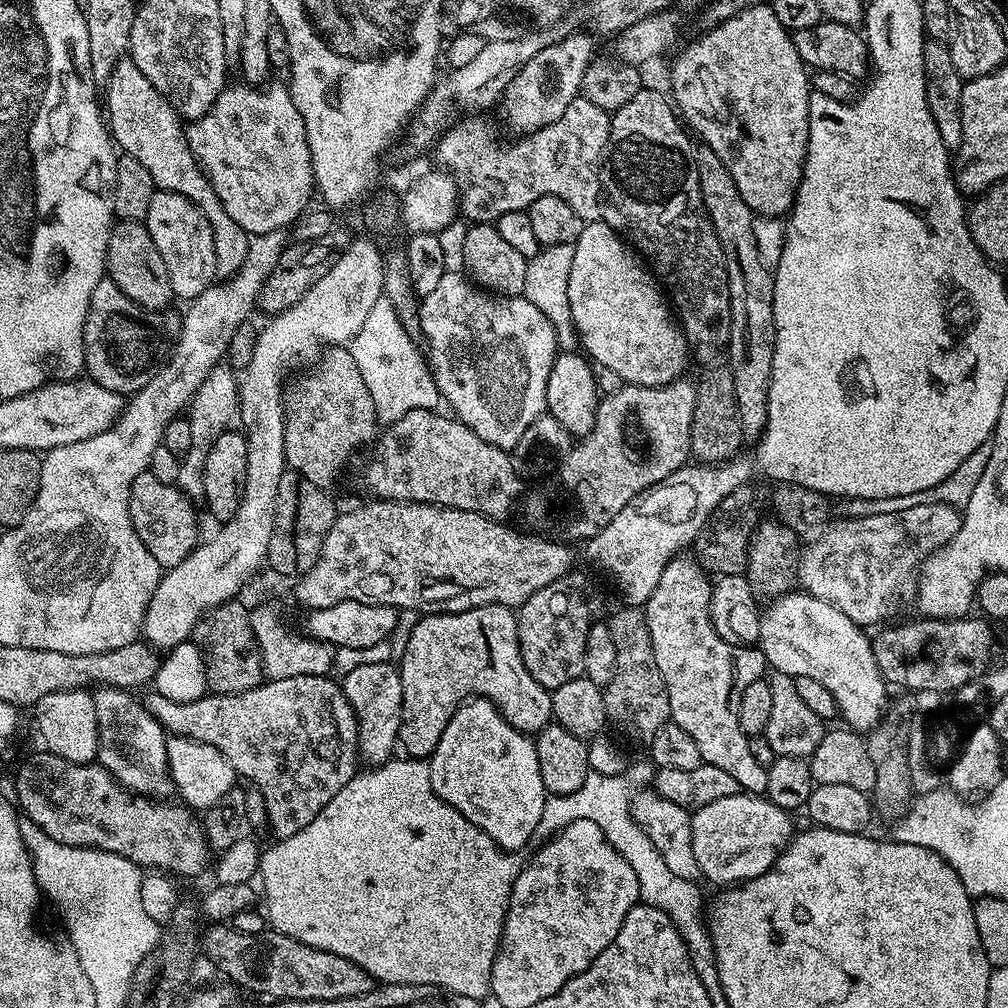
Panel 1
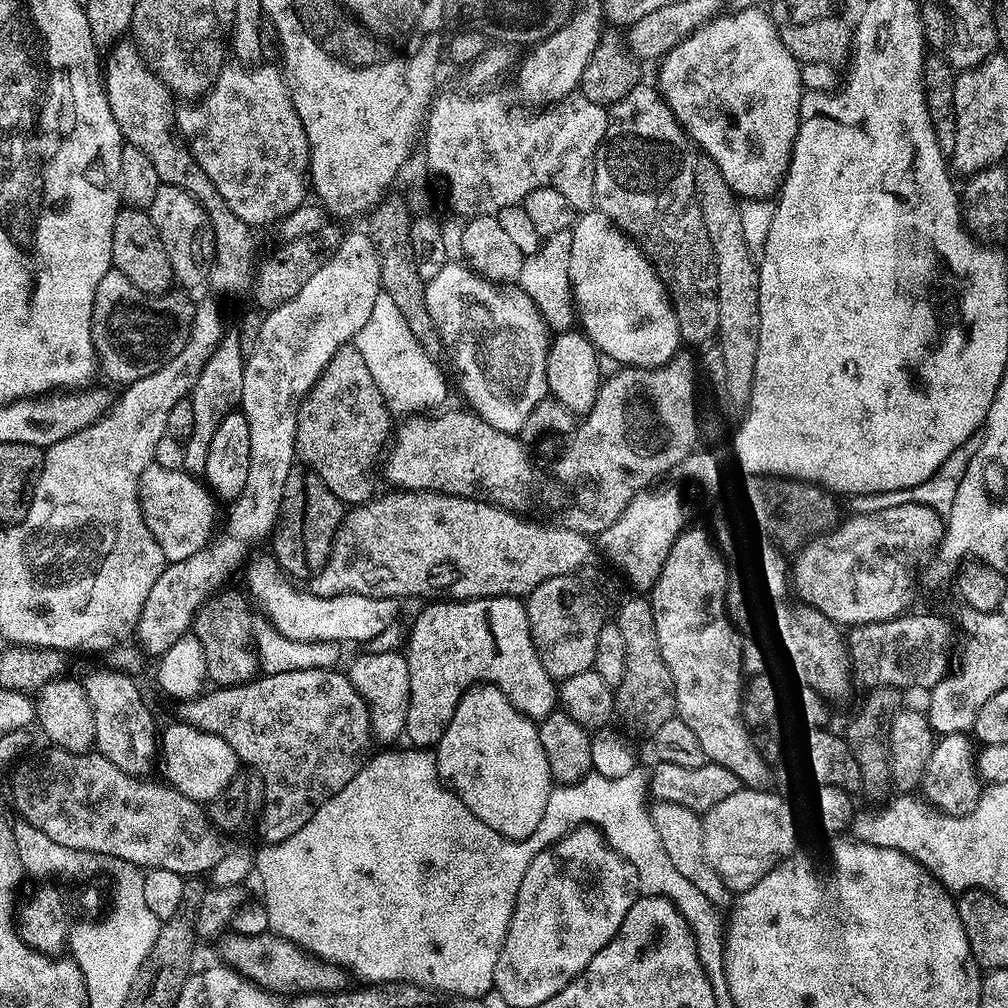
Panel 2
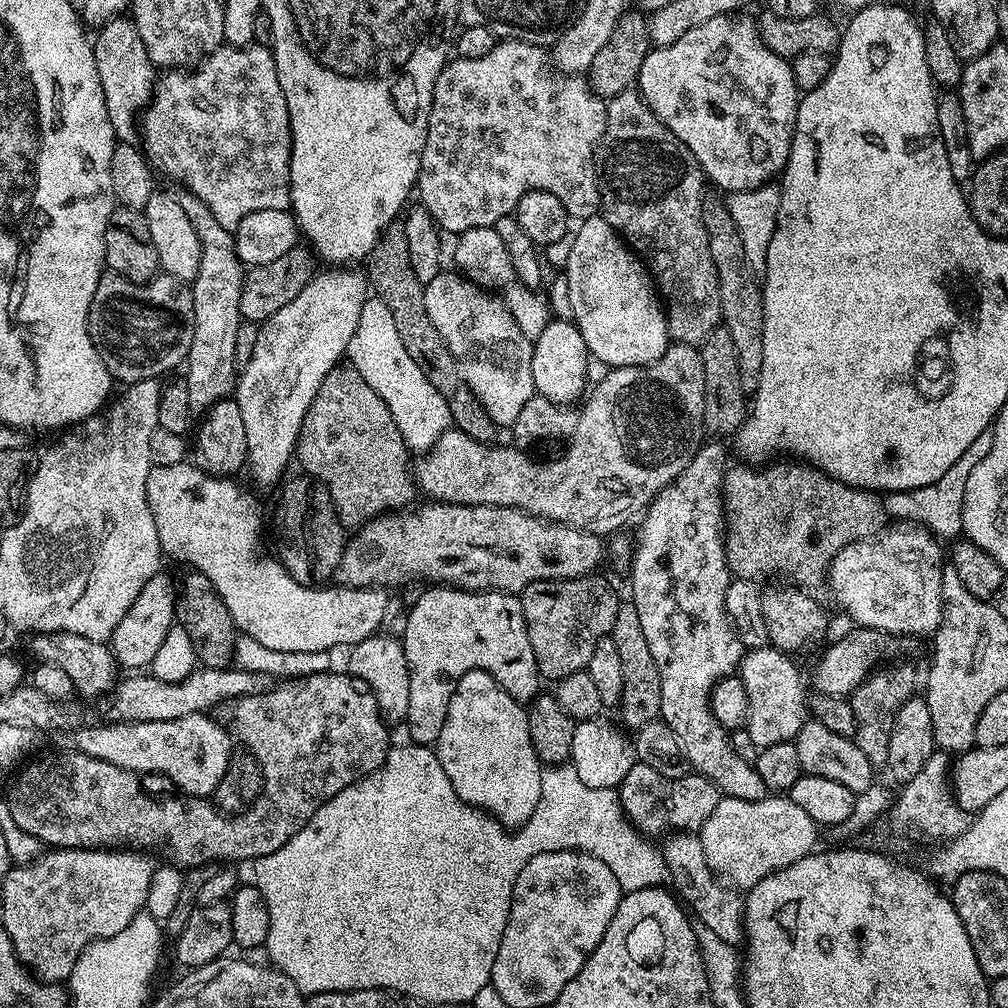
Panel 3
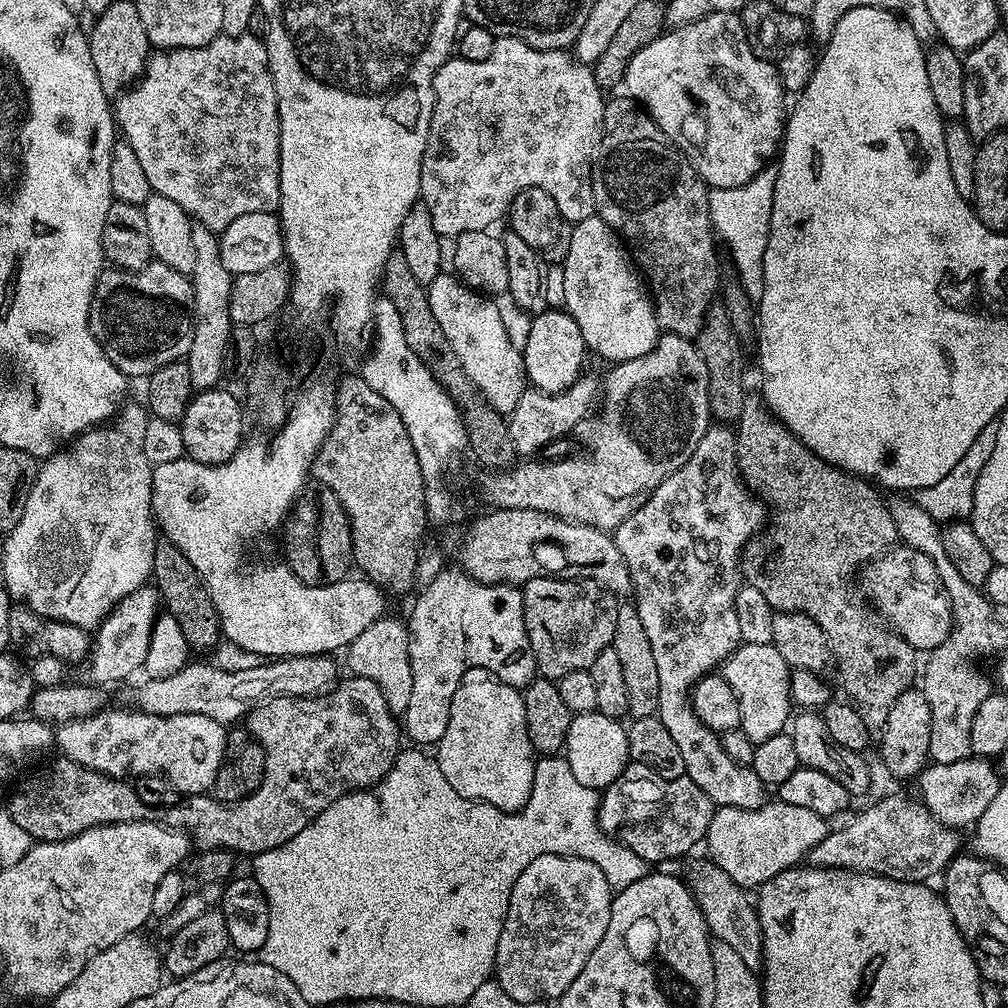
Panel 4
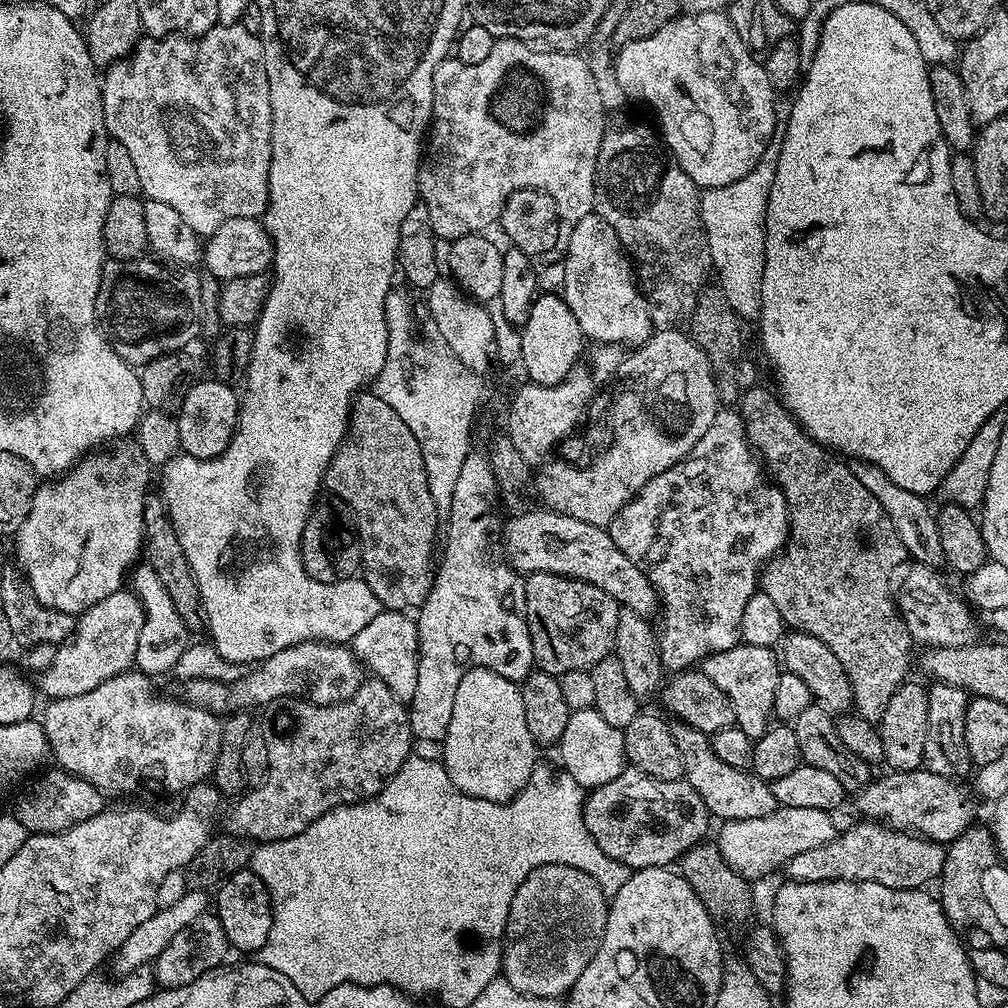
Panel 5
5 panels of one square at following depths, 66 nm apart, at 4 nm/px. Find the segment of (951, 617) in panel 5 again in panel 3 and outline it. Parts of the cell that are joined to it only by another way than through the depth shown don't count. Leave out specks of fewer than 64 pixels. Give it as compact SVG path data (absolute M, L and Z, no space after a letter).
M904 522L899 526L901 526L901 528L885 527L879 534L867 540L856 540L852 544L847 544L842 550L838 550L838 554L832 560L832 565L828 567L826 580L829 585L832 583L832 592L836 595L836 600L840 603L841 610L853 620L851 622L853 625L861 628L877 628L883 632L891 632L893 635L905 638L911 638L911 636L931 637L940 626L942 610L944 609L944 599L942 598L942 574L946 567L946 560L945 557L944 560L940 557L941 541L921 523Z

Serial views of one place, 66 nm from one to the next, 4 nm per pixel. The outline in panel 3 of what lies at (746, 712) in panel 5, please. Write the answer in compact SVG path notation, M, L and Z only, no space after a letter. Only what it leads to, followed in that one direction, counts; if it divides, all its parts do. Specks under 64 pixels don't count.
M765 646L745 651L738 675L746 686L748 698L748 722L746 730L754 738L757 749L778 746L778 742L795 741L805 720L809 719L809 701L804 694L806 680L800 677L791 655L778 648Z

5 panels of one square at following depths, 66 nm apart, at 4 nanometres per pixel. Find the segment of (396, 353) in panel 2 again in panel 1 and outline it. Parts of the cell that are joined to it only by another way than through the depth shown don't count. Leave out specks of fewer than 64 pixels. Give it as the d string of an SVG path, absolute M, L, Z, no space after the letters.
M388 300L374 302L362 330L350 342L354 362L362 370L362 378L374 398L376 416L385 425L410 414L410 410L432 410L441 403L438 386L432 380L432 369L428 367L425 353L416 349L417 341L406 329L394 306Z

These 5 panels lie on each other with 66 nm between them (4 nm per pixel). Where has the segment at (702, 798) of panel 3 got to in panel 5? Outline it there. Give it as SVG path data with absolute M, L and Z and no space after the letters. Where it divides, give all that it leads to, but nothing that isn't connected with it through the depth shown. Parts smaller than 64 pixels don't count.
M631 766L585 797L583 820L599 849L630 870L673 865L705 837L710 823L705 802L688 780L656 780Z

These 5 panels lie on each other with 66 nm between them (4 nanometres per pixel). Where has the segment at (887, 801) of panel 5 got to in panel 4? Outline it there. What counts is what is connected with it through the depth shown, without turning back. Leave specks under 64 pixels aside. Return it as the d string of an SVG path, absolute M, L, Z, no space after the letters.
M971 755L966 760L949 764L929 763L920 773L918 783L918 796L928 813L949 828L964 830L967 824L968 827L975 825L982 814L986 814L986 806L990 806L990 802L994 802L994 794L998 794L1002 776L991 759Z

